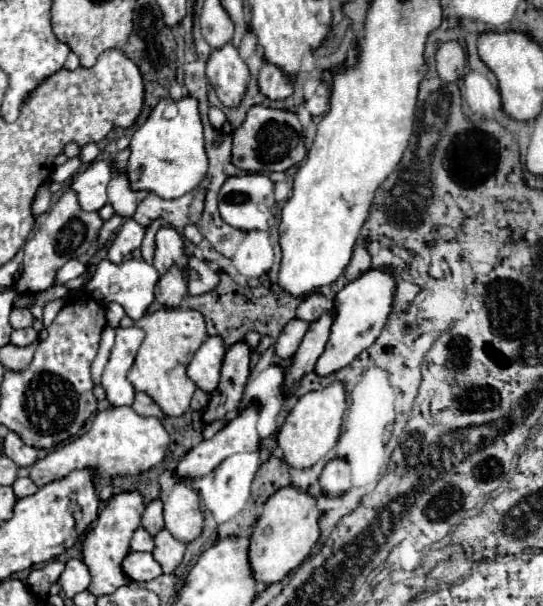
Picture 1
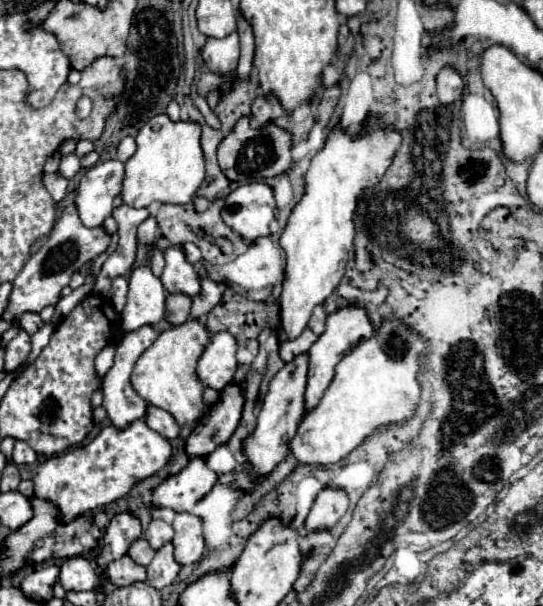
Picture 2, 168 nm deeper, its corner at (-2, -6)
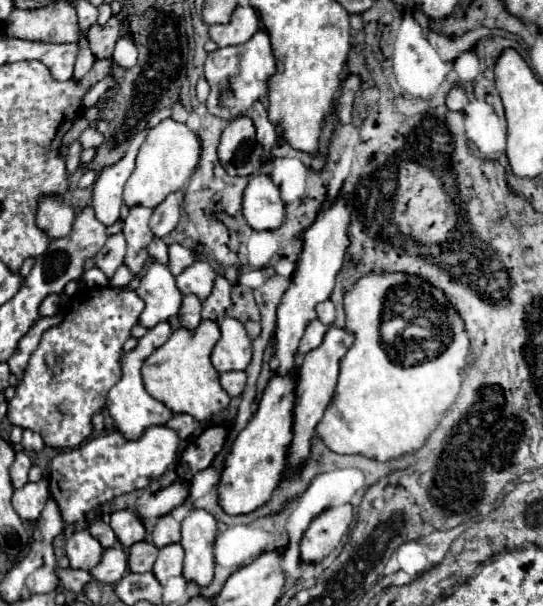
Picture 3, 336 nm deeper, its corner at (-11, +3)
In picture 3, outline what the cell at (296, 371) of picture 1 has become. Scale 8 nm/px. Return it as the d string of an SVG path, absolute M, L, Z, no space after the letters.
M297 372L275 374L271 378L261 396L257 414L239 432L231 452L227 454L219 480L219 504L227 514L237 516L253 512L271 498L273 490L281 482L293 436L293 408L295 408L297 380L299 380Z

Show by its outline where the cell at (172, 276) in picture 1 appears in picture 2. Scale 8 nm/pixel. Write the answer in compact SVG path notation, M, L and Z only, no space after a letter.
M182 293L168 295L166 297L166 317L168 317L168 323L170 325L182 325L184 321L188 321L190 305L192 305L192 299L182 295Z

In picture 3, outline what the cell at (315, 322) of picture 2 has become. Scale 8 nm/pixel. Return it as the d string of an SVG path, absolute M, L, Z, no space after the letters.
M325 300L317 306L317 318L325 324L325 326L331 326L333 320L335 320L335 308L333 308L333 302L331 300Z

